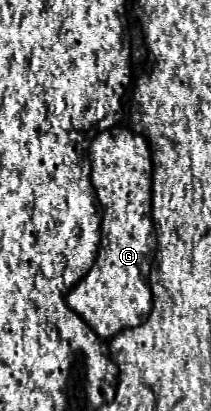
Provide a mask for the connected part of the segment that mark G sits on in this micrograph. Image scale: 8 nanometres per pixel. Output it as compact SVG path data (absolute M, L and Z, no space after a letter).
M122 126L108 128L90 144L90 162L90 178L104 208L102 240L94 266L66 294L66 304L102 340L110 340L124 328L144 324L152 310L148 274L156 256L156 232L152 224L152 160L148 140Z

